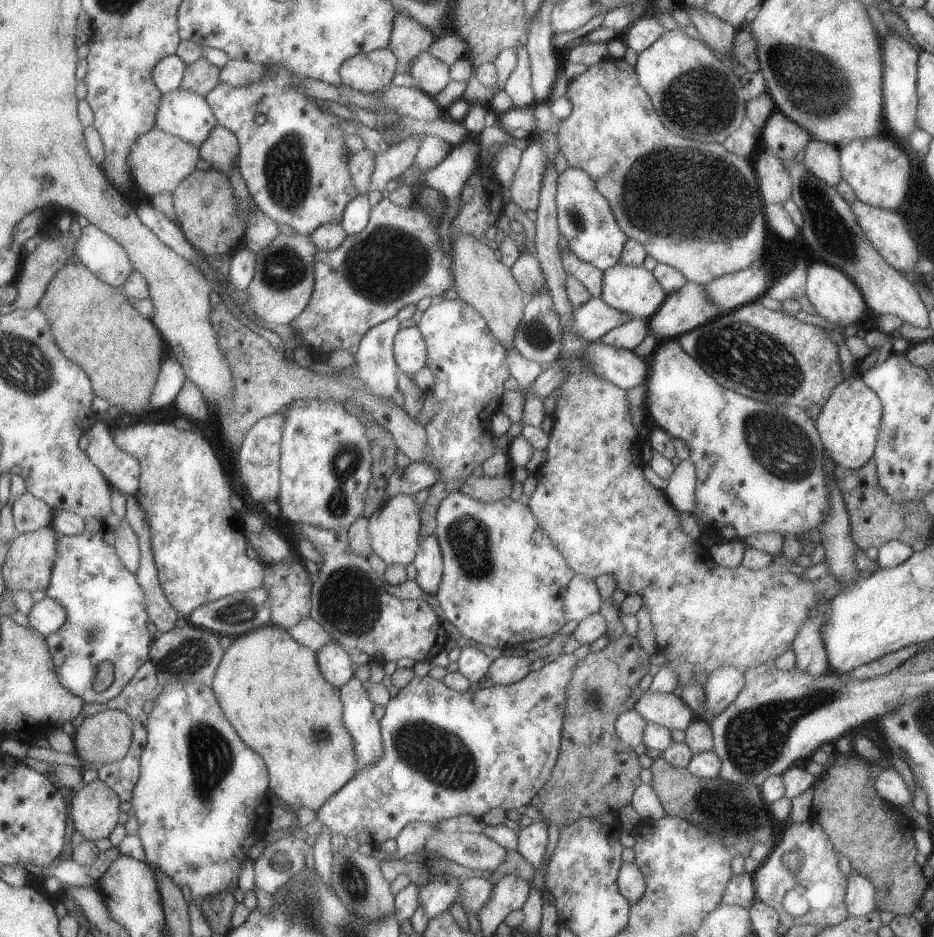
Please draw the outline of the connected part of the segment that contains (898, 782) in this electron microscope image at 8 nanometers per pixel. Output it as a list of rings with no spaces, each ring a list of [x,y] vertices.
[[[889,766],[881,771],[873,780],[875,792],[887,803],[895,806],[907,806],[911,808],[912,796],[903,782],[903,778],[895,772],[895,768]]]

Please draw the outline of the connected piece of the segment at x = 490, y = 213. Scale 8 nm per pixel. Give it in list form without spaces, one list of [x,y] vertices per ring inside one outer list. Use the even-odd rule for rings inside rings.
[[[479,150],[479,156],[477,156],[477,168],[473,170],[473,174],[469,174],[469,178],[465,180],[465,184],[459,192],[461,206],[459,206],[457,216],[451,220],[449,229],[457,230],[457,232],[467,236],[473,236],[475,240],[483,242],[485,241],[485,236],[483,236],[485,230],[489,226],[495,225],[497,218],[502,214],[504,203],[501,194],[499,194],[501,186],[495,180],[495,172],[493,172],[493,168],[489,168],[489,165],[482,164],[480,152],[481,150]]]

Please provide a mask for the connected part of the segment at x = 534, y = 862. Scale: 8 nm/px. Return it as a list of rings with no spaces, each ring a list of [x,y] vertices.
[[[533,820],[529,826],[520,829],[516,851],[534,870],[543,865],[547,846],[547,826],[540,821]]]

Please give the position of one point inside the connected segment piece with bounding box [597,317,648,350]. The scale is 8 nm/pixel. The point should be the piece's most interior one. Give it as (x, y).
(627, 336)

